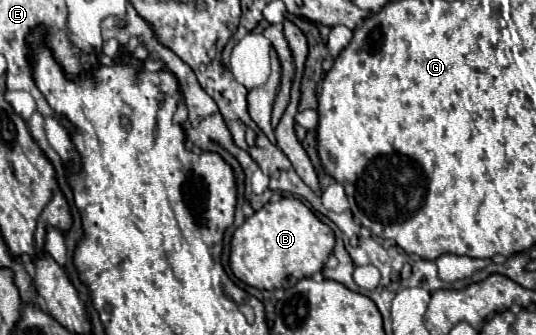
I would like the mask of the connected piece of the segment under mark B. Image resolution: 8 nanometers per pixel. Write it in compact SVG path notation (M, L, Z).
M283 197L255 211L231 237L229 267L233 275L257 289L293 287L303 277L321 271L335 245L333 231L295 197Z

